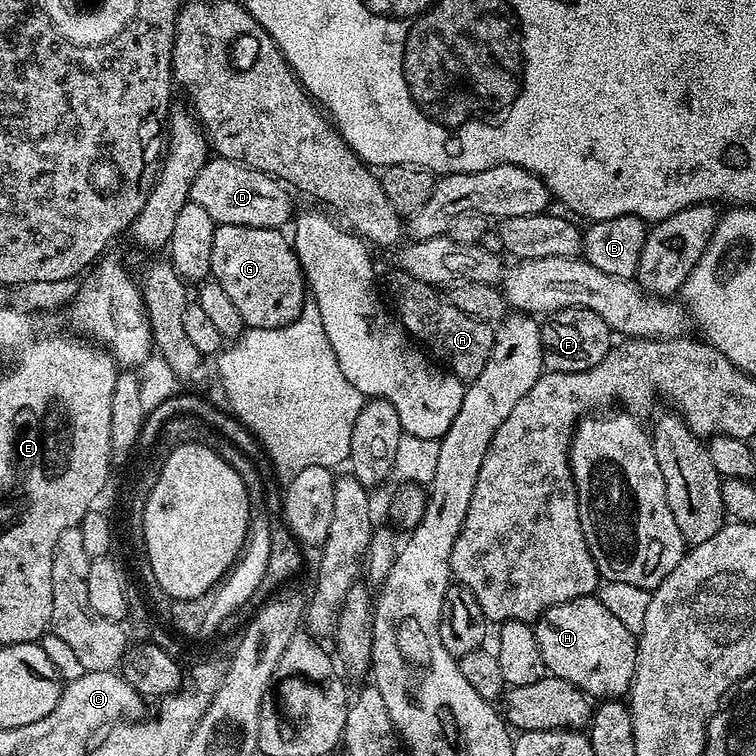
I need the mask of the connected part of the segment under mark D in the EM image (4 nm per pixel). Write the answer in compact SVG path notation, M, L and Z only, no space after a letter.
M219 158L209 159L207 164L202 166L198 178L192 183L191 203L202 206L206 214L217 224L229 224L230 226L250 226L251 228L275 228L283 229L284 223L291 221L294 216L292 212L292 200L288 197L289 189L275 176L268 176L265 172L259 172L239 164L233 160L221 160Z

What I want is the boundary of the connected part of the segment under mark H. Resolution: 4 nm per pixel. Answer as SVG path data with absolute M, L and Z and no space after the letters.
M595 595L550 606L534 627L544 667L551 675L569 680L592 698L620 698L631 689L636 679L637 637Z

